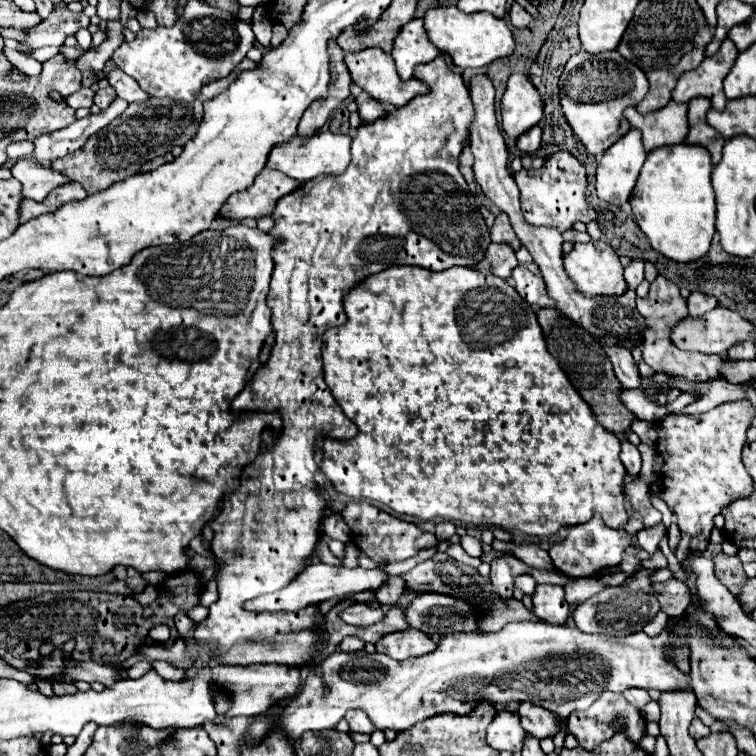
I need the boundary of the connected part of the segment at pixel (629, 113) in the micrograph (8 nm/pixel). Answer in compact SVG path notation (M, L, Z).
M669 102L665 108L639 114L635 108L627 108L623 116L629 120L631 128L639 130L643 136L645 152L653 152L661 146L673 146L685 142L687 136L687 104Z

